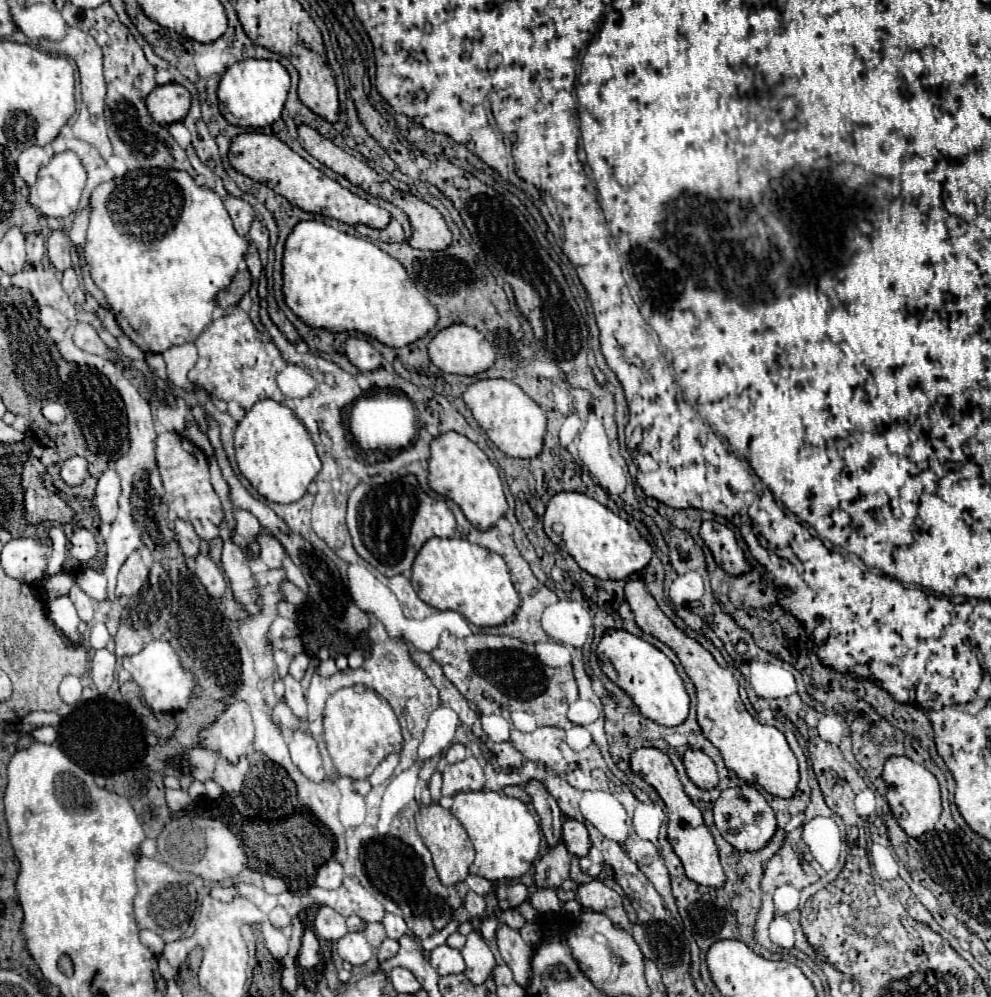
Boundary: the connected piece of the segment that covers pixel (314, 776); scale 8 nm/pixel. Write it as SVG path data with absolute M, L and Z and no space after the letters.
M297 729L289 741L289 751L291 751L293 763L299 767L299 771L305 777L309 777L315 783L325 781L325 769L323 769L321 755L319 755L317 743L313 741L313 737Z

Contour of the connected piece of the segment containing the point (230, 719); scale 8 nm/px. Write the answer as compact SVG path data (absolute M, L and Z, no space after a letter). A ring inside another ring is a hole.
M229 703L227 709L199 733L201 747L211 749L225 757L229 763L237 763L239 757L251 751L253 721L247 703Z

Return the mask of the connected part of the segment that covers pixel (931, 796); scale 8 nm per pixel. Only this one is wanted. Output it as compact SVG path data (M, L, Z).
M889 757L883 767L883 781L887 785L889 807L907 835L923 835L931 831L941 815L941 793L935 775L911 761L909 757Z

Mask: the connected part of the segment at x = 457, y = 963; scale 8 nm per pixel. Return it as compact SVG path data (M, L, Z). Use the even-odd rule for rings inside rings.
M439 945L429 953L431 967L439 975L451 975L451 973L463 973L465 971L465 961L461 957L461 951L451 949L447 945Z

